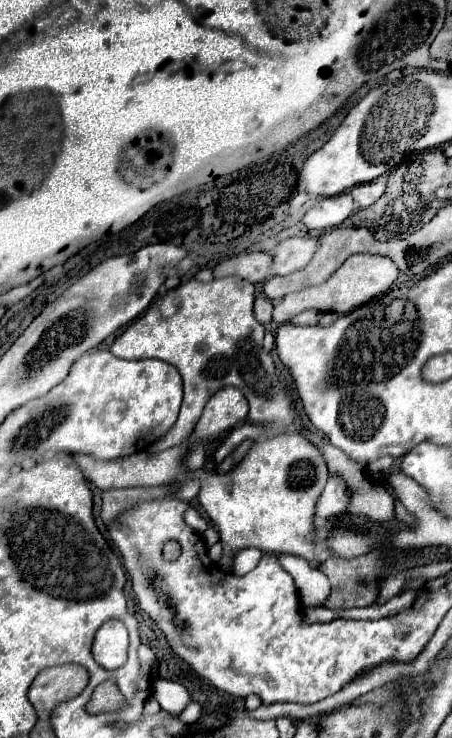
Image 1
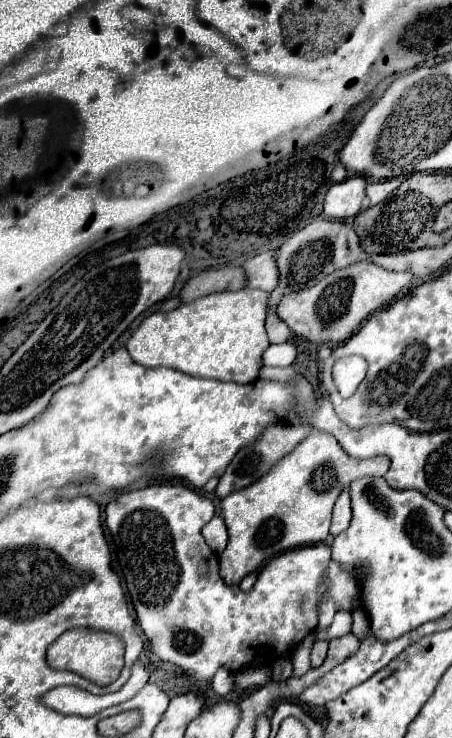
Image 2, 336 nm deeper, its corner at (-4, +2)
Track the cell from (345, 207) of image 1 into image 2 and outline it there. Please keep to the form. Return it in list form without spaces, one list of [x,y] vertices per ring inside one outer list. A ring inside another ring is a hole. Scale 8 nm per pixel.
[[[350,177],[342,183],[334,183],[324,199],[322,215],[328,219],[350,219],[360,213],[366,197],[366,179]]]

